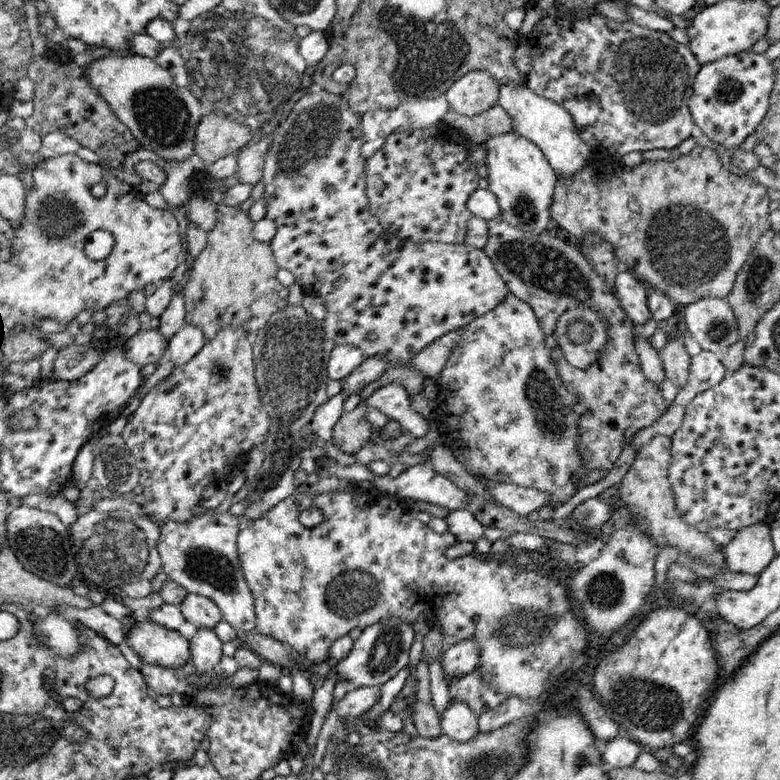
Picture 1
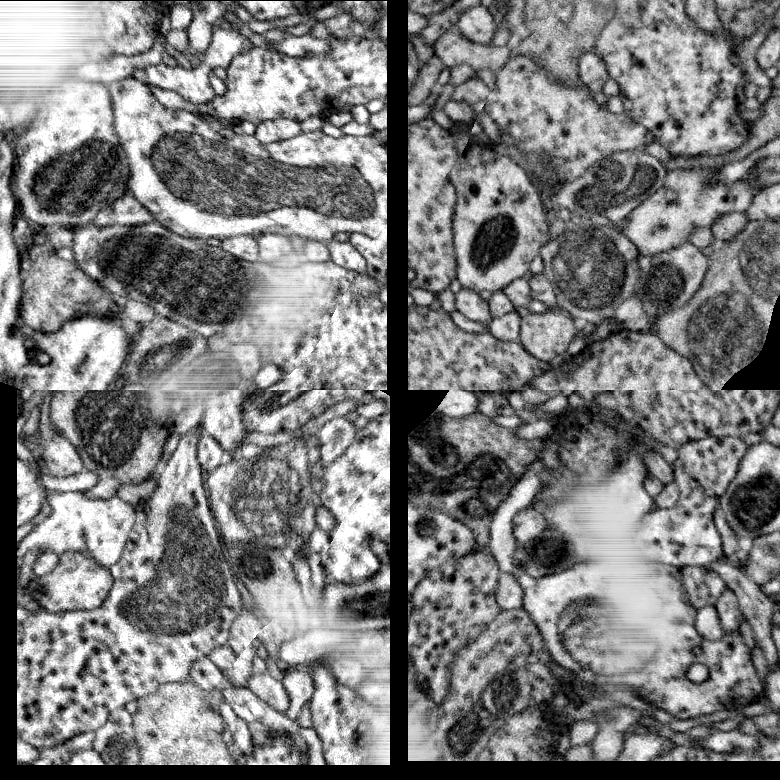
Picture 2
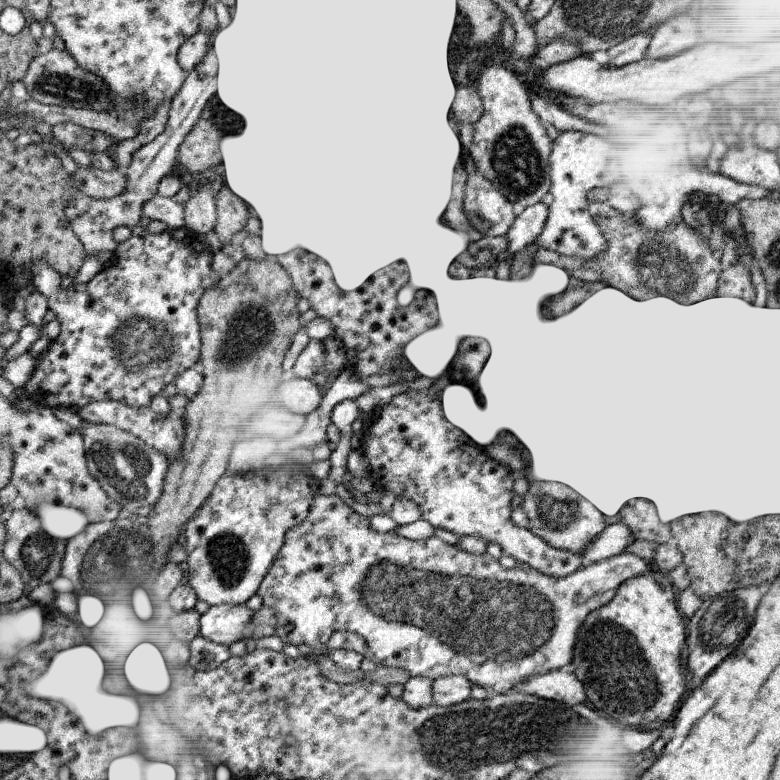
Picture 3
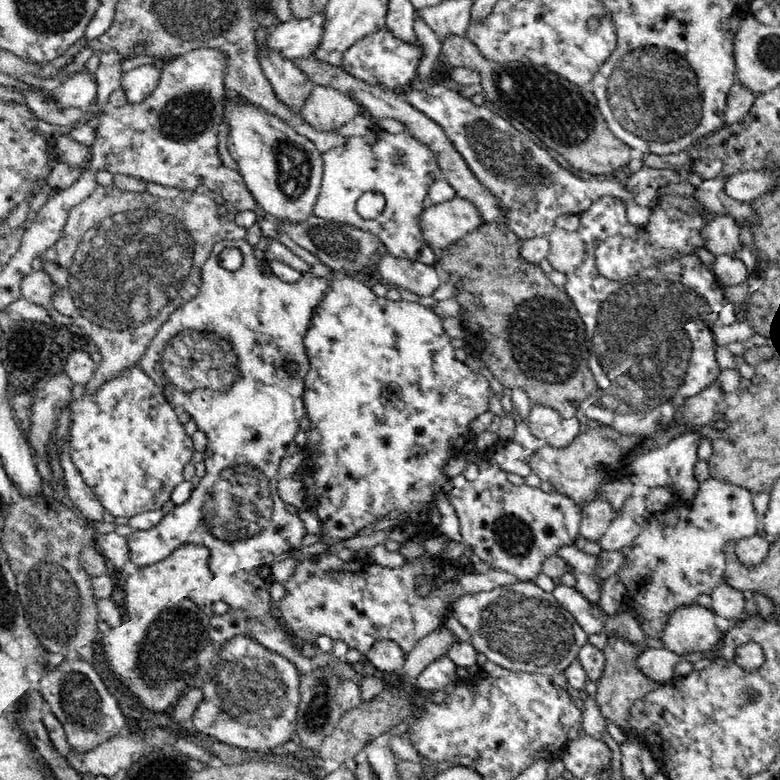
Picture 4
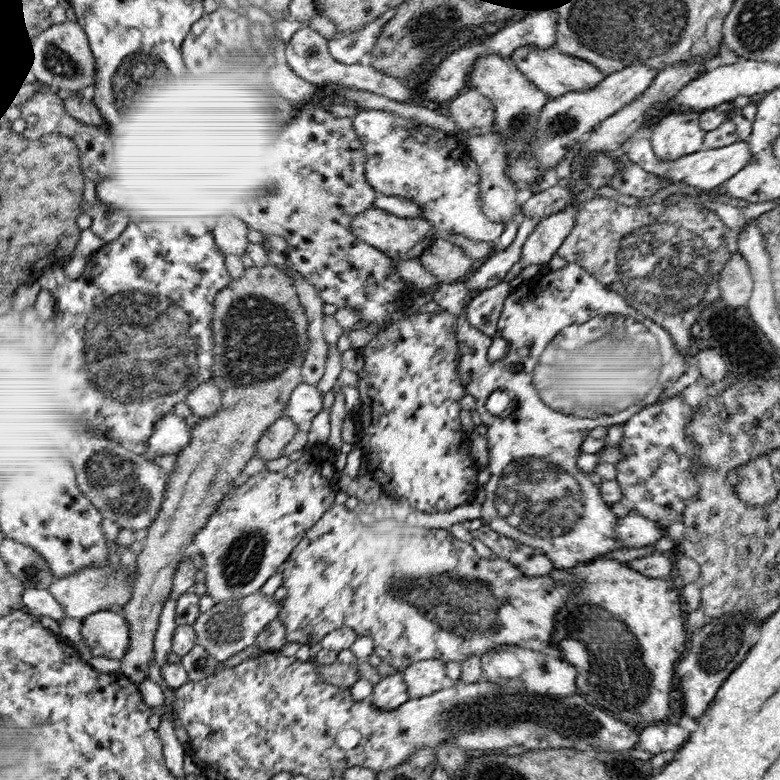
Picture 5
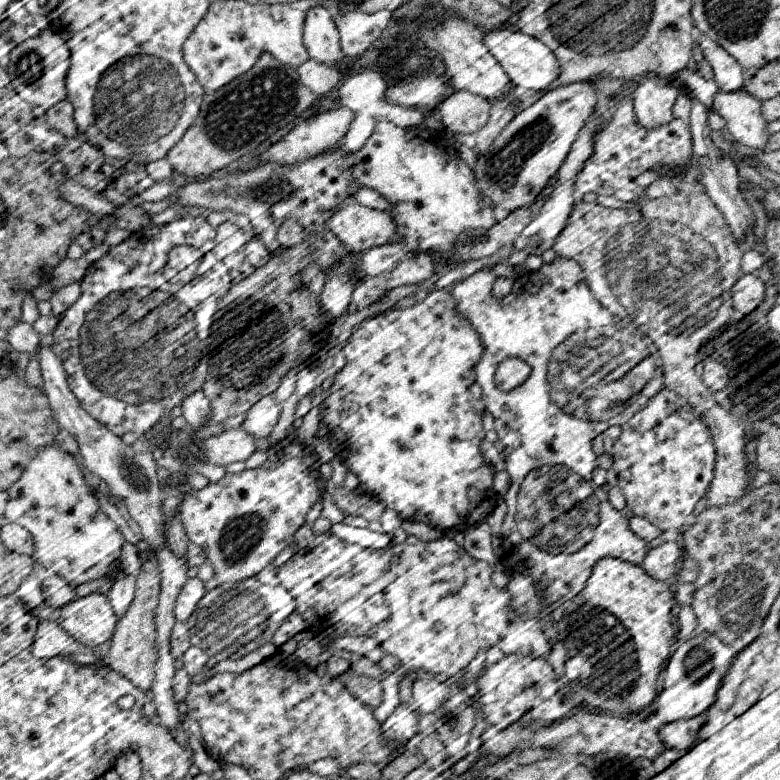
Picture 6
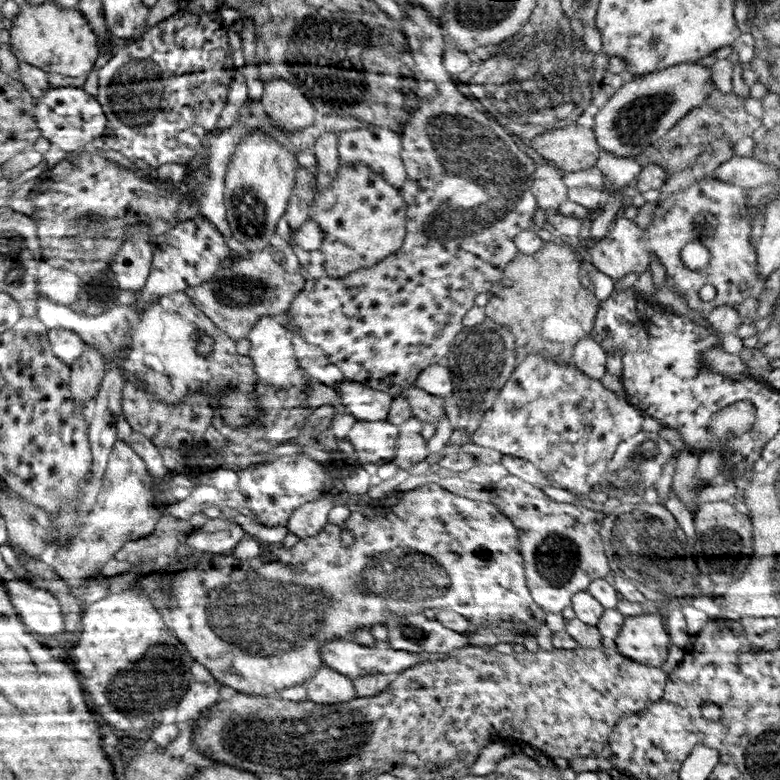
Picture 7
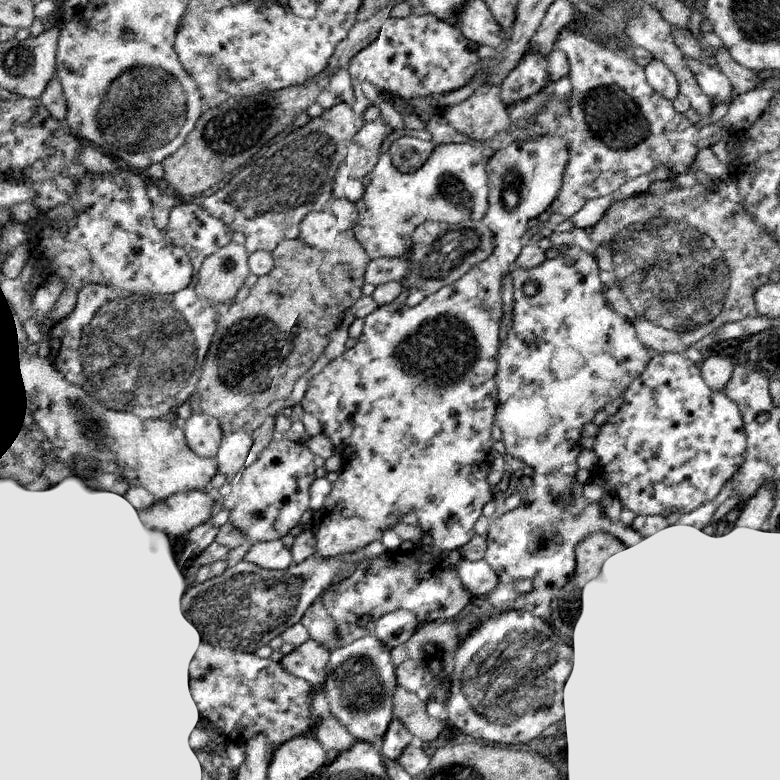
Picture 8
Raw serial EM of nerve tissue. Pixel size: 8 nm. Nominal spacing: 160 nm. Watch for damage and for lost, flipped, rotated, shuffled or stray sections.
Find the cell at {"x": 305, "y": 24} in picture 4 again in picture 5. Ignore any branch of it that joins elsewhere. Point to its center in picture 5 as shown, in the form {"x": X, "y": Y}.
{"x": 555, "y": 72}

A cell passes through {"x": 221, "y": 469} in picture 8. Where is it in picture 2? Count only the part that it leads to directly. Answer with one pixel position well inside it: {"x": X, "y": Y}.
{"x": 476, "y": 25}

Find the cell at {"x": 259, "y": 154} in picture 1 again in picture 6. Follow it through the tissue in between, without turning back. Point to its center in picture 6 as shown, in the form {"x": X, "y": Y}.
{"x": 231, "y": 243}

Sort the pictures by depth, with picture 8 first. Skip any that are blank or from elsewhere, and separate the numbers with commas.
8, 4, 6, 5, 3, 2, 7, 1

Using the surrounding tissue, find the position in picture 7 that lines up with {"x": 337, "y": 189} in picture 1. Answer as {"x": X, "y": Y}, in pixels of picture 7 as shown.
{"x": 445, "y": 204}

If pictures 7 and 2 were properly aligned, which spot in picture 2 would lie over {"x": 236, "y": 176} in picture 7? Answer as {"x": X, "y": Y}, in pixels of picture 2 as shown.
{"x": 744, "y": 487}

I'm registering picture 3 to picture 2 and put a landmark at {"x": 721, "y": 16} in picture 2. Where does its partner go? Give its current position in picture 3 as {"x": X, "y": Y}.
{"x": 92, "y": 271}

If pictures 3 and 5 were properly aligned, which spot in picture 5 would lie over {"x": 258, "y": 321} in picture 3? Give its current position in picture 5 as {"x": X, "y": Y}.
{"x": 269, "y": 323}

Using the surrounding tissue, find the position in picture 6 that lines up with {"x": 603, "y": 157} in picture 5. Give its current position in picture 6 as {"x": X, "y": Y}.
{"x": 588, "y": 155}

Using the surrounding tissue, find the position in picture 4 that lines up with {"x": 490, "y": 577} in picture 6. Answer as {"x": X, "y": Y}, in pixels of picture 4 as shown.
{"x": 274, "y": 585}

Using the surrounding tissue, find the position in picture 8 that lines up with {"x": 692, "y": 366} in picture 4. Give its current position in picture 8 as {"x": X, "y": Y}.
{"x": 69, "y": 361}

